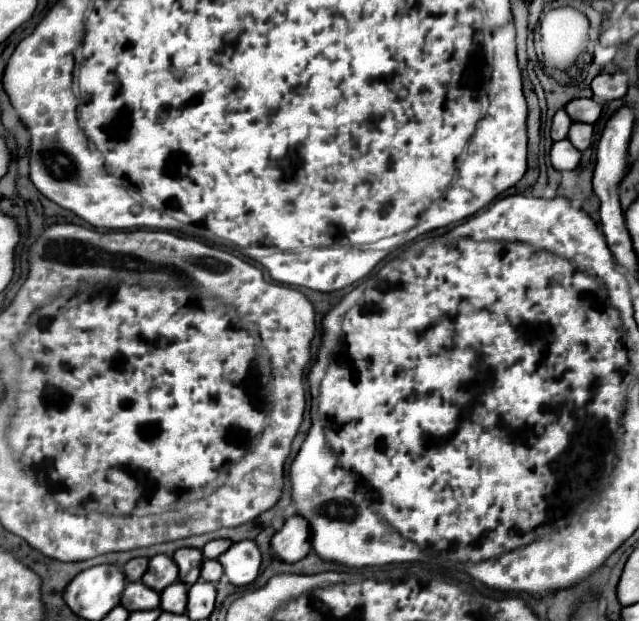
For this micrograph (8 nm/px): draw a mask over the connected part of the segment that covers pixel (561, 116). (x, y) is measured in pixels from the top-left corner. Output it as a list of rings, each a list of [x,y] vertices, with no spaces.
[[[561,109],[555,113],[553,117],[553,125],[551,125],[551,139],[553,141],[559,141],[559,139],[567,139],[567,133],[569,133],[569,127],[571,127],[571,119],[569,115]]]

